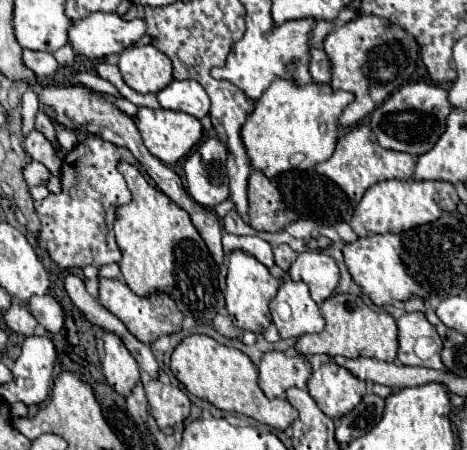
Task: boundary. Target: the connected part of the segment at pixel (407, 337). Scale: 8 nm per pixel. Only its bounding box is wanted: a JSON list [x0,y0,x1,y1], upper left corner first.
[397,311,443,369]

